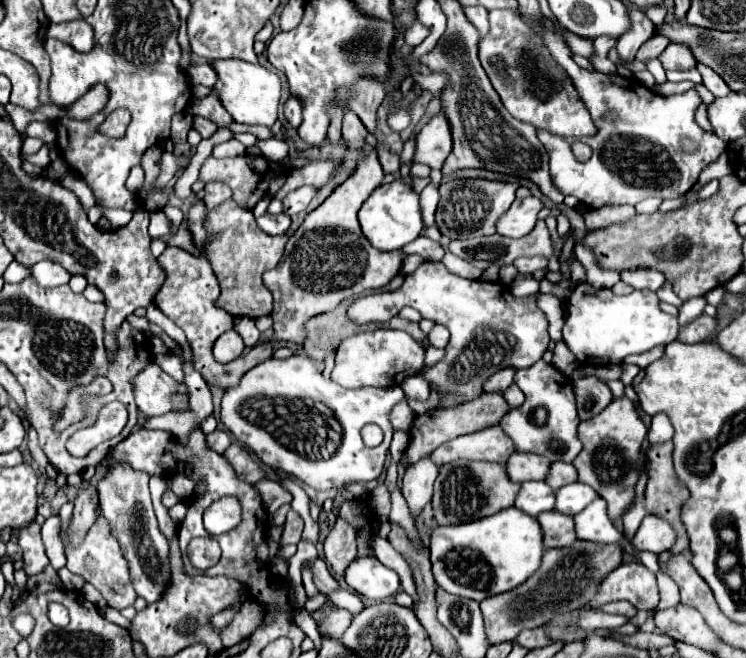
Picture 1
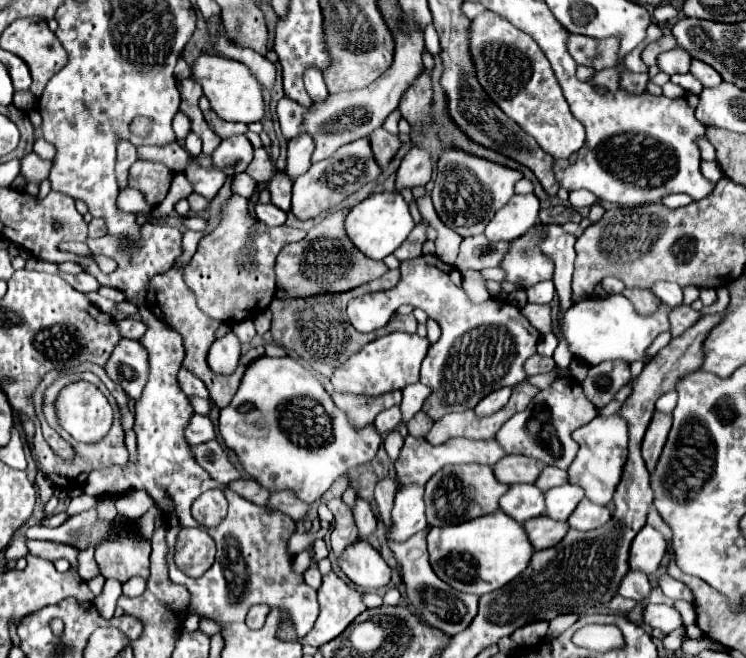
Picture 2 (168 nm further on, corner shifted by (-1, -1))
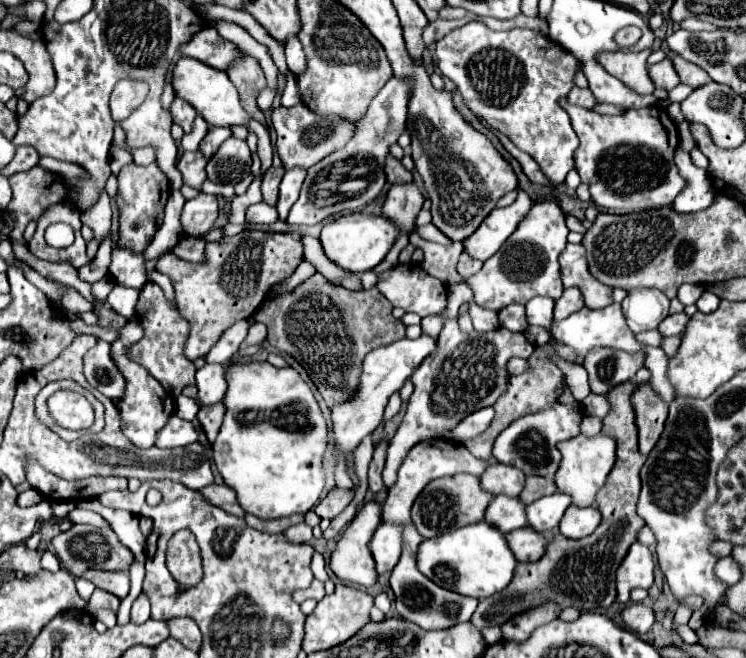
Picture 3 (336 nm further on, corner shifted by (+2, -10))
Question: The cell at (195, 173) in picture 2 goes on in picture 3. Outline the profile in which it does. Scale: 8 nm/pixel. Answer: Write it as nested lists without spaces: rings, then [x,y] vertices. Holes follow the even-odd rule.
[[[196,150],[196,152],[182,152],[180,160],[178,160],[178,170],[182,172],[184,184],[200,190],[202,182],[206,180],[206,160],[204,156]]]

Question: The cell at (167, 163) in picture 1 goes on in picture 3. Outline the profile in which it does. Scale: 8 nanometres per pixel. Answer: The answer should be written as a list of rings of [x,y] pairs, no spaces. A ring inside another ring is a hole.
[[[156,162],[148,166],[138,164],[126,164],[118,172],[118,196],[116,204],[120,210],[120,228],[118,228],[118,242],[120,248],[130,248],[132,252],[144,252],[146,246],[152,242],[154,234],[158,232],[158,224],[164,216],[164,206],[170,196],[170,180],[168,176],[158,168]]]

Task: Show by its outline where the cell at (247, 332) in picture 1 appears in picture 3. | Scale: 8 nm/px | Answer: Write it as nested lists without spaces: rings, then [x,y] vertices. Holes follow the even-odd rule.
[[[238,320],[234,322],[220,338],[218,342],[208,350],[206,354],[206,364],[228,364],[230,358],[240,350],[250,324],[254,324],[256,320]]]

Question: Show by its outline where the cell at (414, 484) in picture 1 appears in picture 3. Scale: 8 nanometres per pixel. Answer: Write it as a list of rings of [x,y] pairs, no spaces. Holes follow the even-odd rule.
[[[380,524],[380,528],[374,532],[370,540],[370,552],[374,556],[378,576],[384,572],[390,572],[396,566],[402,550],[400,532],[402,528],[394,524]]]

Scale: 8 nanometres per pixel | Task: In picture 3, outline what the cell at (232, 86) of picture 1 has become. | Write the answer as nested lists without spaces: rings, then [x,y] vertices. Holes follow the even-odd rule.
[[[182,56],[172,70],[172,88],[174,96],[192,104],[210,126],[236,126],[236,124],[246,124],[250,120],[246,110],[240,106],[236,86],[230,82],[226,72],[214,70],[202,64],[200,60]]]

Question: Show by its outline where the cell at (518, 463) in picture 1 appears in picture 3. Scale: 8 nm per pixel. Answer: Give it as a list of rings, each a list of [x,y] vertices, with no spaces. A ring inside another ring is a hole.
[[[500,462],[490,464],[490,468],[486,468],[486,472],[480,476],[480,486],[482,490],[490,492],[490,494],[506,494],[506,496],[518,496],[522,492],[524,486],[524,472],[514,468],[514,466],[506,466]]]

